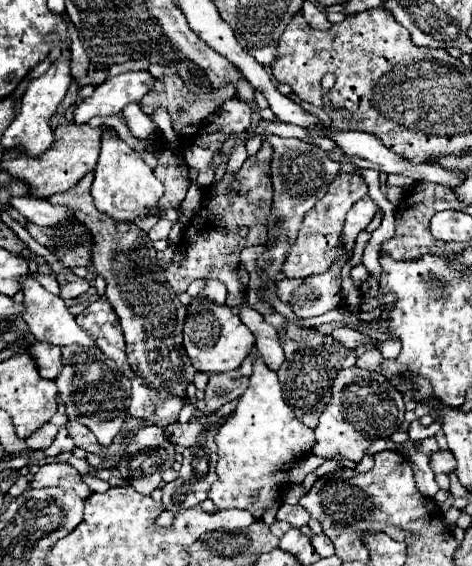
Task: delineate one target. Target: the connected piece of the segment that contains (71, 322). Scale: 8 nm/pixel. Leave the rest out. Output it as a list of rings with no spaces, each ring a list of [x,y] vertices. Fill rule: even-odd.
[[[22,276],[20,284],[22,284],[22,292],[24,292],[22,318],[26,320],[30,332],[36,336],[36,340],[50,342],[50,344],[56,344],[56,346],[70,346],[70,344],[94,346],[94,340],[90,338],[90,334],[76,324],[74,316],[68,312],[64,300],[60,296],[54,296],[48,290],[44,290],[32,276]]]

